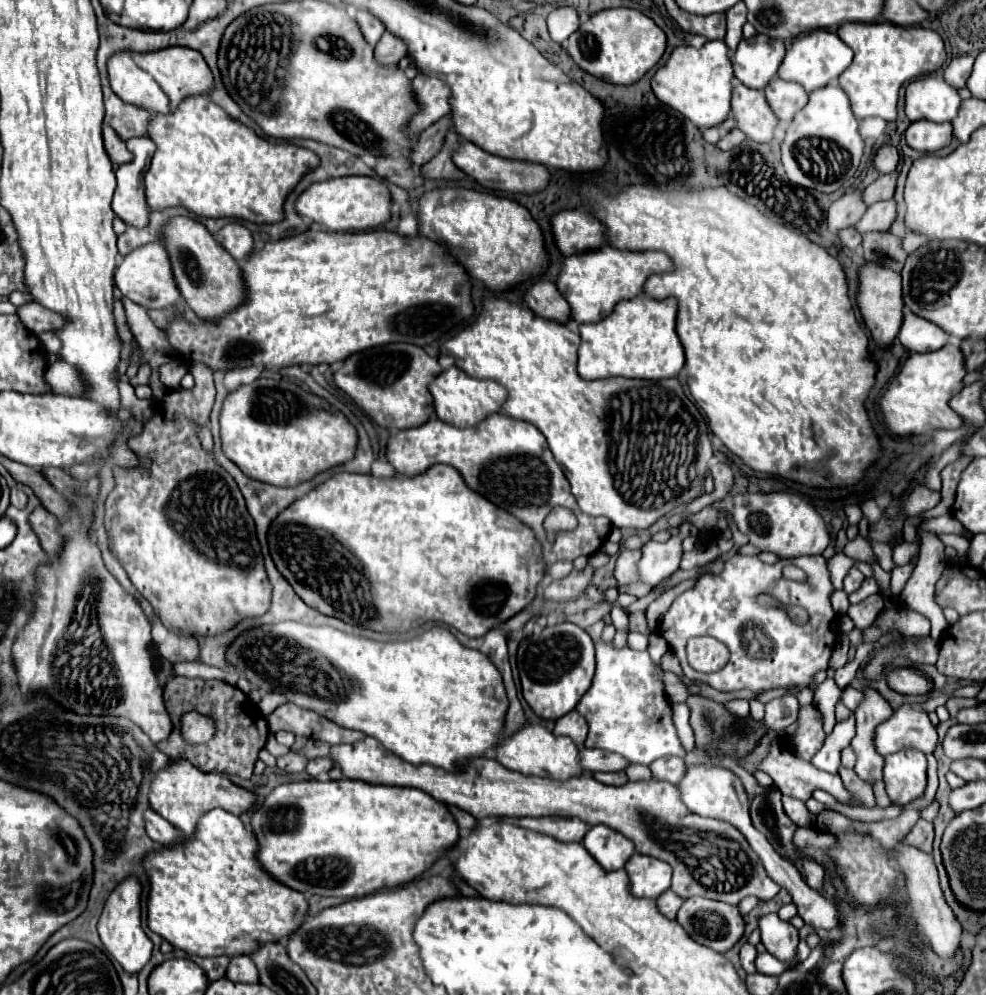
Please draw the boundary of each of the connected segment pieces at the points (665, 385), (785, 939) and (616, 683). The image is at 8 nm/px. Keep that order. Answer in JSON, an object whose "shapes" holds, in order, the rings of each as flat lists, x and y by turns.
{"shapes":[[[485,297,475,321,441,343,439,355,453,355,455,365,469,377,493,379,507,389,509,397,503,403,503,411,513,419,529,421,545,435,583,513,607,517,619,529,629,527,645,531,659,517,675,509,673,503,677,503,681,491,689,491,689,487,697,491,697,487,703,485,701,471,695,471,695,481,689,481,687,469,693,461,695,469,701,467,697,451,709,451,709,439,705,427,701,427,705,425,705,419,685,397,681,383,675,377,659,381,625,379,625,383,615,383,613,379,581,379,575,369,575,349,579,347,579,341,579,333,571,331,565,323,545,319,505,297]],[[767,913,761,915,759,919,759,931,761,931,763,945,771,955,775,955,781,961,795,959,799,933,789,921,779,919,777,913]],[[595,641,597,671,589,691,577,703,577,711,589,723,589,737,585,747,603,749,625,757,629,763,649,765,659,757,685,757,677,729,673,725,671,705,665,695,665,685,659,675,659,665,647,651,629,647,617,649,613,641]]]}

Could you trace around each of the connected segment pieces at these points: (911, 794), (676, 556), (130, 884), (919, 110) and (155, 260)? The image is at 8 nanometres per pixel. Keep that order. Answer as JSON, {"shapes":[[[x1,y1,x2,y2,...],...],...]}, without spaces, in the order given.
{"shapes":[[[901,749,885,757,883,781,887,795,905,805,923,795,927,785,927,759,919,749]],[[691,523,681,525,677,537,671,537,667,543,649,541,643,545,643,555,637,563,639,581,651,587,657,587,663,579,673,575,679,569,681,561,681,544,685,537,697,534,698,529]],[[129,877,129,879,125,879,125,883,119,883,115,887,115,891,109,895,105,909,103,909,103,915,99,919,99,925,97,925,101,943,121,963,121,967,129,975,137,975,149,963,151,949,153,949,153,943,149,941,149,937,145,935,145,931,141,927,139,893,141,893,141,885,137,883,137,879]],[[923,75,907,85,905,113,909,121,953,121,957,117,961,97,941,75]],[[159,241,141,245,141,247,133,249,131,253,127,253,115,271,115,285,123,297,135,301,137,305,141,305,145,309,171,307,181,299,181,293,177,291,177,285,175,285,171,267,169,267,167,251]]]}

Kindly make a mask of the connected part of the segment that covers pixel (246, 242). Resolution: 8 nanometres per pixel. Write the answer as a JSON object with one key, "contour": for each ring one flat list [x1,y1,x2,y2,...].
{"contour":[[231,221,223,229,219,229,215,233,215,239,237,261,243,261,253,251,253,237,251,237,249,229,237,221]]}

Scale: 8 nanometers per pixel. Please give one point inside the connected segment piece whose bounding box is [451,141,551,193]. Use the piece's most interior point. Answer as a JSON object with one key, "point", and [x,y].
{"point":[491,171]}

